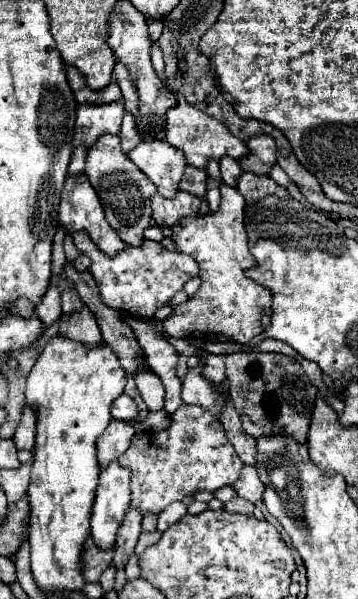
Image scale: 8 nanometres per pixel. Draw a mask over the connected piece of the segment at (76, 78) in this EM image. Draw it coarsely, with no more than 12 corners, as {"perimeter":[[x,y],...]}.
{"perimeter":[[66,66],[68,82],[78,94],[82,90],[82,74],[74,66]]}

